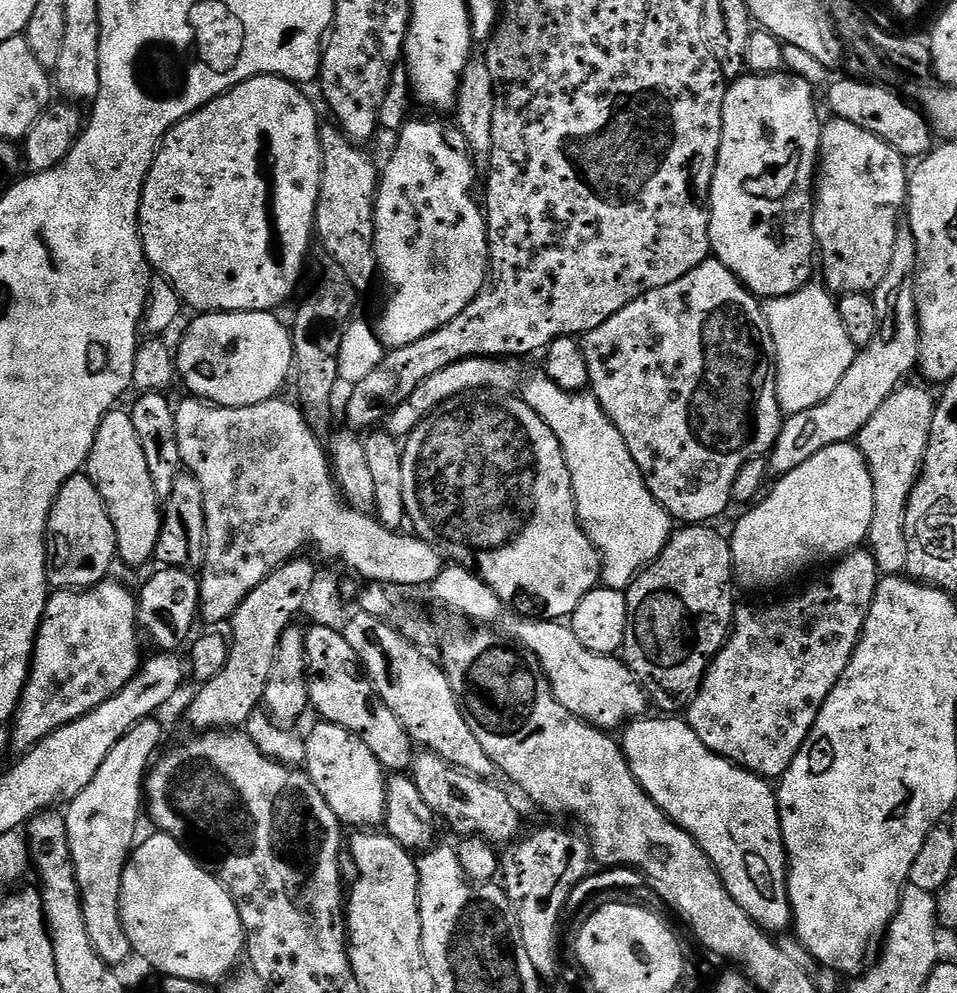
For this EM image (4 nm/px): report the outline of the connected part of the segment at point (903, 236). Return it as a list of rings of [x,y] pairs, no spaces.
[[[906,226],[897,227],[890,270],[872,296],[874,310],[878,310],[874,338],[857,351],[854,362],[850,362],[850,370],[842,374],[842,382],[838,382],[830,398],[810,410],[788,416],[781,423],[776,444],[767,457],[768,467],[777,477],[802,466],[806,458],[814,458],[814,454],[818,454],[818,450],[826,450],[826,446],[855,441],[862,426],[878,414],[882,402],[886,402],[886,398],[890,398],[890,394],[894,394],[902,382],[911,377],[908,375],[920,363],[920,323],[916,317],[917,271],[914,234]]]

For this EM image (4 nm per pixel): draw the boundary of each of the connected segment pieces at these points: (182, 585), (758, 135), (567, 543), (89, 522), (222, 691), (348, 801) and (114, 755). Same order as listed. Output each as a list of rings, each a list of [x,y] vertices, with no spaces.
[[[157,567],[157,572],[138,588],[136,619],[143,635],[152,639],[153,649],[176,652],[192,632],[200,616],[200,581],[187,568]]]
[[[781,70],[779,72],[765,72],[763,74],[745,74],[735,77],[729,83],[726,90],[726,98],[724,99],[724,109],[722,110],[722,142],[720,143],[720,149],[718,150],[718,162],[716,163],[716,169],[712,175],[712,190],[710,193],[710,207],[708,210],[708,233],[710,234],[710,246],[712,247],[711,255],[723,262],[732,273],[743,282],[744,287],[757,298],[771,298],[774,296],[785,296],[786,294],[794,294],[800,288],[806,287],[813,279],[812,276],[812,264],[814,268],[814,261],[818,256],[818,249],[816,246],[816,236],[812,233],[812,210],[814,207],[814,177],[818,172],[818,161],[820,159],[820,129],[822,127],[822,119],[816,113],[816,96],[814,93],[814,86],[801,76],[793,75],[787,70]]]
[[[477,392],[450,400],[431,412],[403,441],[402,498],[410,528],[412,524],[411,531],[433,546],[440,546],[443,540],[448,544],[456,544],[455,563],[474,569],[476,575],[490,586],[490,590],[498,594],[501,605],[508,607],[509,604],[514,611],[521,612],[521,617],[563,621],[571,617],[572,611],[576,609],[578,602],[582,602],[582,598],[586,598],[588,591],[601,583],[600,556],[576,516],[576,499],[562,446],[558,438],[554,438],[554,430],[550,430],[550,426],[546,426],[546,422],[542,422],[542,418],[538,418],[538,414],[534,414],[534,410],[530,410],[530,406],[519,395]]]
[[[86,474],[72,476],[58,490],[54,498],[54,506],[50,510],[48,519],[48,534],[46,537],[48,546],[48,583],[53,589],[61,588],[92,588],[104,580],[109,579],[112,563],[117,563],[116,535],[114,526],[110,522],[110,514],[102,502],[102,494],[94,486],[94,482]]]
[[[301,554],[278,566],[244,599],[242,606],[238,606],[230,621],[232,634],[226,664],[212,680],[199,685],[200,693],[188,708],[188,720],[198,728],[196,730],[232,730],[244,726],[261,707],[274,651],[282,634],[293,625],[294,616],[303,611],[318,571],[317,561],[307,560],[306,557]]]
[[[316,722],[305,739],[306,756],[303,767],[320,795],[329,803],[341,825],[368,830],[383,825],[386,810],[386,770],[378,758],[350,730],[337,724]]]
[[[149,718],[138,722],[116,743],[114,750],[106,754],[102,766],[98,766],[98,774],[90,778],[90,786],[82,789],[67,805],[68,812],[64,816],[80,887],[86,934],[90,934],[94,950],[113,966],[120,966],[123,960],[134,956],[120,917],[120,891],[124,867],[138,840],[136,827],[140,824],[140,812],[142,816],[142,789],[153,759],[151,756],[164,740],[164,728],[157,720]]]

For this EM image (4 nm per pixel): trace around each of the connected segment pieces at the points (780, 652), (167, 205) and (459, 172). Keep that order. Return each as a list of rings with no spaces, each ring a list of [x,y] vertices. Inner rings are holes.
[[[864,546],[856,548],[846,556],[841,556],[828,570],[828,577],[825,580],[816,580],[813,584],[806,585],[797,596],[792,596],[789,600],[784,600],[781,604],[774,605],[773,608],[737,607],[732,622],[732,630],[728,634],[728,641],[724,643],[722,650],[712,660],[712,665],[708,667],[708,672],[704,676],[704,681],[700,683],[696,697],[693,698],[686,709],[688,725],[694,730],[694,734],[698,734],[698,738],[702,738],[705,748],[709,748],[714,754],[718,754],[722,758],[726,758],[736,767],[753,772],[755,776],[759,776],[769,782],[784,776],[786,770],[790,770],[790,766],[794,762],[798,750],[806,742],[806,738],[810,734],[810,730],[814,726],[814,722],[830,694],[830,690],[834,690],[838,678],[842,678],[842,674],[858,646],[860,635],[864,633],[864,623],[868,617],[870,606],[874,602],[876,588],[880,585],[882,579],[882,573],[878,562],[874,558],[874,554]]]
[[[255,76],[246,82],[236,84],[228,92],[223,92],[221,96],[211,100],[205,108],[200,108],[192,116],[188,116],[182,122],[178,122],[172,129],[169,130],[168,135],[164,137],[164,143],[160,145],[156,160],[152,163],[152,169],[148,171],[148,177],[144,183],[144,193],[140,199],[140,237],[144,243],[144,257],[148,259],[149,265],[164,279],[171,282],[177,290],[180,291],[181,301],[185,305],[188,304],[192,308],[197,308],[195,311],[200,314],[207,314],[210,312],[272,312],[276,310],[279,304],[284,304],[292,296],[292,291],[296,287],[299,289],[300,275],[306,272],[306,261],[309,259],[309,248],[314,239],[314,220],[316,214],[316,204],[320,201],[320,176],[324,173],[324,154],[322,151],[322,139],[320,140],[320,124],[316,121],[316,108],[303,96],[301,85],[293,84],[291,80],[285,80],[282,76]]]
[[[432,118],[436,120],[412,120],[399,129],[400,137],[396,140],[396,149],[392,152],[392,157],[388,160],[388,165],[383,165],[380,174],[380,187],[376,190],[376,211],[372,214],[372,221],[376,227],[374,234],[374,264],[384,275],[386,283],[392,287],[392,293],[388,296],[388,301],[384,304],[384,309],[380,312],[380,321],[375,321],[374,327],[376,335],[380,337],[384,343],[385,349],[401,348],[410,342],[418,342],[418,338],[426,338],[426,334],[430,334],[434,330],[438,330],[446,322],[450,322],[458,314],[462,314],[462,310],[466,310],[466,306],[470,306],[470,302],[482,290],[485,279],[488,275],[488,222],[486,219],[485,209],[475,200],[476,196],[476,168],[472,165],[474,159],[473,153],[470,151],[466,138],[462,138],[460,129],[451,123],[443,124],[443,119]]]

